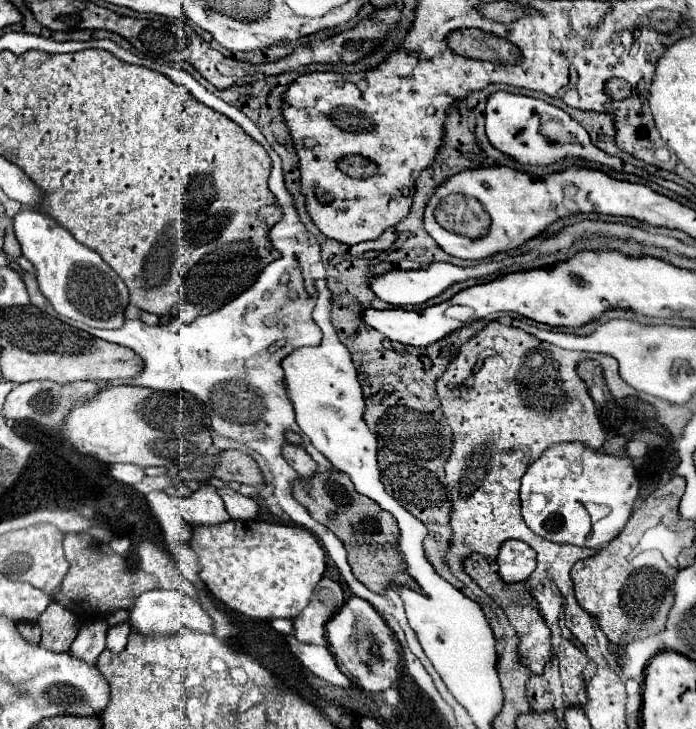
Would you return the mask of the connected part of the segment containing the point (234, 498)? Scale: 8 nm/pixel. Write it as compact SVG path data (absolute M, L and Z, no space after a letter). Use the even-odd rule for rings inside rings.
M223 486L223 488L217 488L217 494L223 498L225 502L225 508L229 512L231 518L241 518L241 520L253 520L257 516L257 502L253 498L247 498L239 492L235 492L233 488L229 486Z

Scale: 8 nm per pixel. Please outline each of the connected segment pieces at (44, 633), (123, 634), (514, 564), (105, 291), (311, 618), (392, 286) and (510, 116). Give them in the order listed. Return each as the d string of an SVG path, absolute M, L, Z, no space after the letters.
M57 602L47 606L37 624L41 628L41 646L51 652L67 652L81 628L81 620Z
M127 622L111 626L111 628L107 630L107 644L105 644L105 648L107 648L111 654L119 654L119 652L123 652L125 646L127 646L129 632L131 632L131 626L129 626Z
M505 540L497 556L497 572L505 582L523 582L535 570L535 550L521 540Z
M23 208L13 216L15 236L21 244L23 256L35 266L39 290L49 300L53 310L65 318L85 322L93 328L121 328L123 312L129 304L127 286L113 272L103 258L79 244L67 230L55 224L53 218L39 210Z
M321 578L313 592L313 600L299 616L293 618L295 638L309 644L327 644L325 624L331 616L335 616L335 612L339 612L343 602L345 598L341 586L331 578Z
M505 258L505 260L499 260L499 262L475 264L475 266L469 266L469 268L459 268L459 266L449 264L449 262L431 262L429 266L419 268L419 270L391 270L391 272L385 272L381 276L371 278L371 290L375 292L377 298L385 300L387 304L393 304L393 306L417 306L417 304L423 304L423 302L439 296L445 288L449 288L455 282L489 276L489 274L499 272L503 266L509 266L509 264L517 262L517 260L519 258Z
M493 92L485 106L485 130L489 142L501 152L509 154L523 166L533 164L553 164L565 156L581 156L585 160L599 162L599 148L589 140L589 134L581 124L577 124L567 112L555 108L543 100Z

